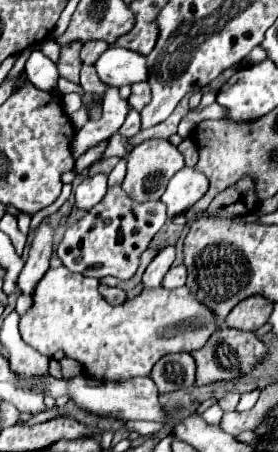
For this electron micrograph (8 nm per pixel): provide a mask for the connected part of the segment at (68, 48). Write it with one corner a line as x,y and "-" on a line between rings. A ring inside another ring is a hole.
75,41
72,44
61,47
60,58
58,58
57,69
60,76
68,78
74,84
80,83
80,68
82,61
80,59
80,50
82,43

